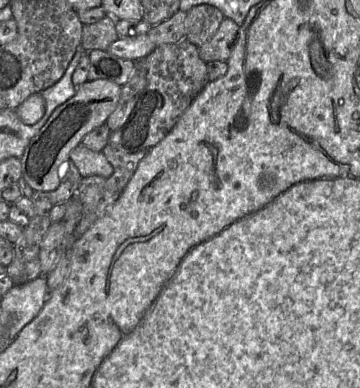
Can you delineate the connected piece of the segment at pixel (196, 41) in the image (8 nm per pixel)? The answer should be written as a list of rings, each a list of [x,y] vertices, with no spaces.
[[[209,4],[191,8],[186,12],[185,39],[199,48],[215,35],[224,18],[218,8]]]

